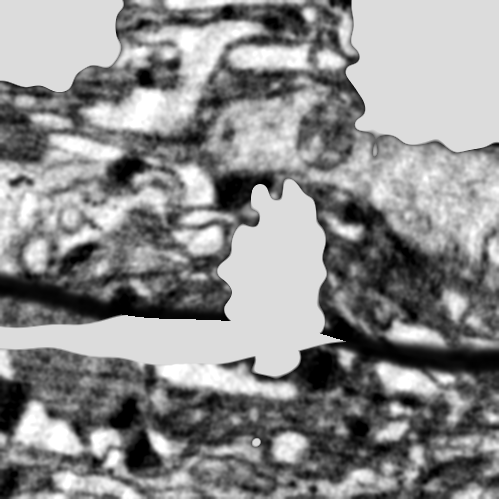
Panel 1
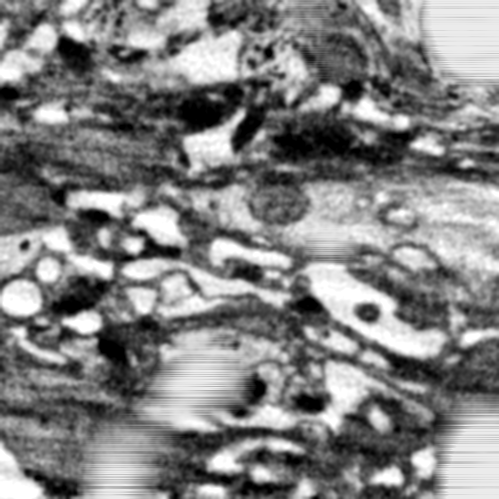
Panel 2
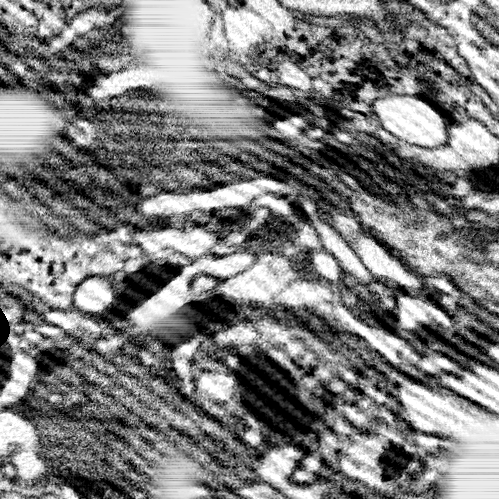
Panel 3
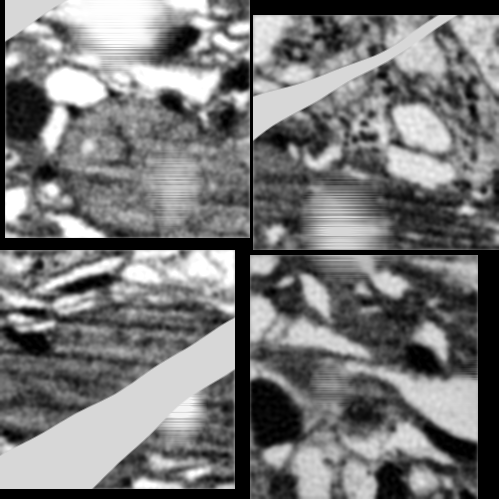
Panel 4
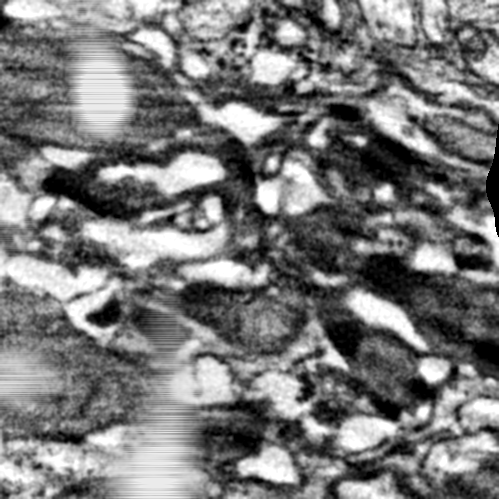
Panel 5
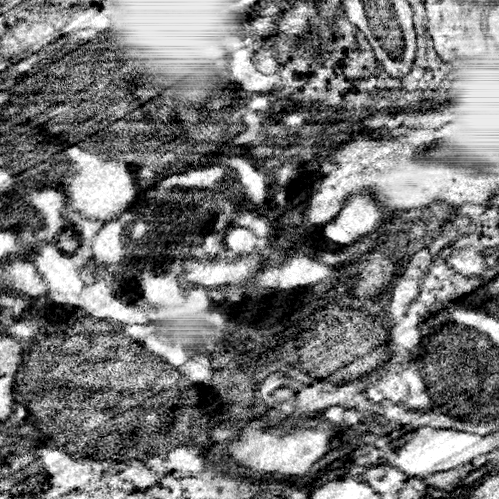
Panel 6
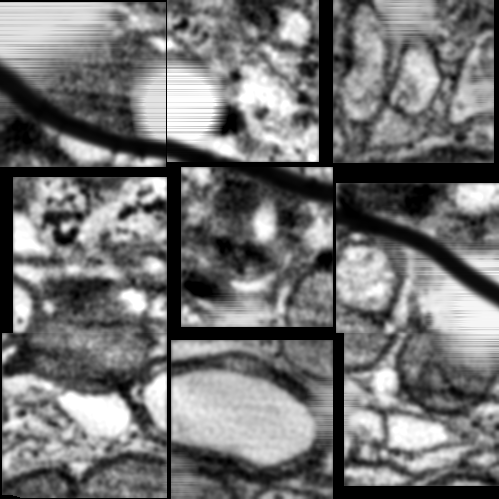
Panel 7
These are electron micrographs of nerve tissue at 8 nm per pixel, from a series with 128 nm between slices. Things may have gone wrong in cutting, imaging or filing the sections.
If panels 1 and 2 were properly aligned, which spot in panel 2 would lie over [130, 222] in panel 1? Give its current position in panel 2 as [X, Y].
[102, 270]

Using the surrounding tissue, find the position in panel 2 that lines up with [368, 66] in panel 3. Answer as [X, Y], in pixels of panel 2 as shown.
[293, 42]

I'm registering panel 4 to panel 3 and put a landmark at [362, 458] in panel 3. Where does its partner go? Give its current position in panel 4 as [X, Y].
[358, 477]

